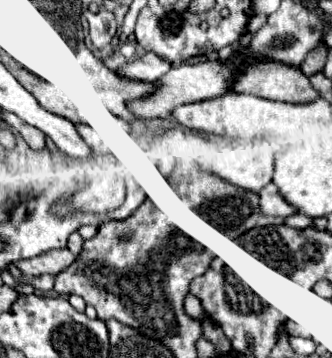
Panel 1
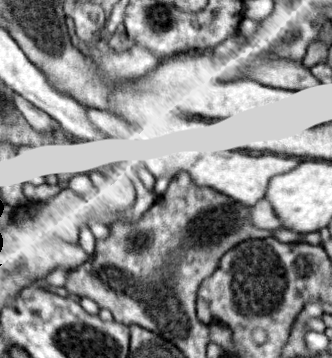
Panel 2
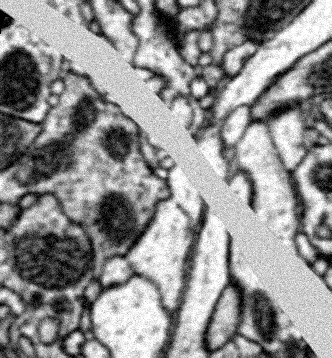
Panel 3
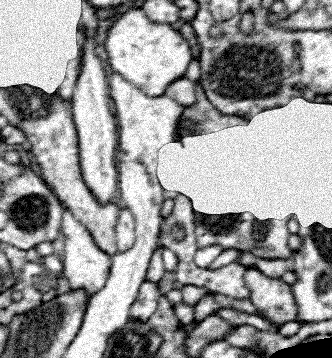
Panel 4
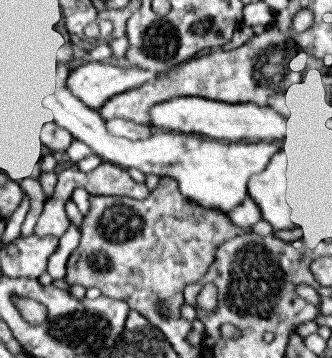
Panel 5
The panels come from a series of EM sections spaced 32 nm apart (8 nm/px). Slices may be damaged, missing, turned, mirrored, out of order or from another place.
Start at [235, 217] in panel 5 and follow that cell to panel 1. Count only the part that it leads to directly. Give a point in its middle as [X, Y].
[270, 200]

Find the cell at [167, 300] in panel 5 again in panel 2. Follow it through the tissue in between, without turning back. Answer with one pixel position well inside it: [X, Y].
[183, 238]

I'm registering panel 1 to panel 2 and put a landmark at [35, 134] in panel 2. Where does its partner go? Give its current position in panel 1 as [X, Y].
[33, 156]

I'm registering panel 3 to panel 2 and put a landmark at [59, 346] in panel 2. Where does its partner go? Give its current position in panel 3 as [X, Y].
[12, 55]

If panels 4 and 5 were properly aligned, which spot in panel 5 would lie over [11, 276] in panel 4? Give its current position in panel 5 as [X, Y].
[103, 7]

